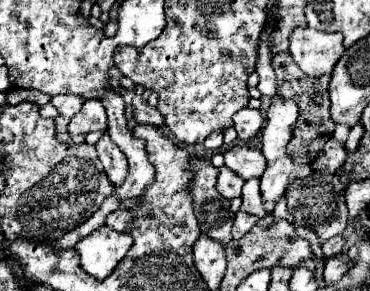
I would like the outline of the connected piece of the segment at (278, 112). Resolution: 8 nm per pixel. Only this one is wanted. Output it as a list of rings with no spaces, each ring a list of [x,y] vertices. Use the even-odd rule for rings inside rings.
[[[279,92],[271,98],[271,106],[267,110],[267,126],[263,128],[263,156],[267,158],[267,170],[261,178],[261,194],[263,194],[263,202],[265,204],[273,204],[277,202],[277,198],[281,198],[289,186],[289,182],[293,178],[307,178],[311,174],[311,168],[307,164],[303,166],[295,166],[287,154],[287,144],[293,136],[293,128],[295,128],[295,120],[299,118],[299,106],[293,100],[285,100],[279,96]]]

